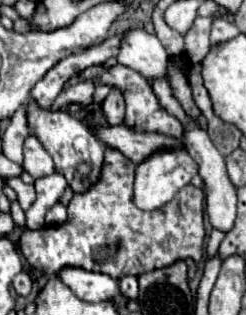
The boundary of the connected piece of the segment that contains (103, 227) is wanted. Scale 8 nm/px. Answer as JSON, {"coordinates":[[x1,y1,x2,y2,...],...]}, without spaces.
{"coordinates":[[107,148,101,178,85,192,73,194,67,206,69,218,61,226,23,230,21,252,29,266,49,276,57,274,65,266,73,266,121,278,123,274,143,274,147,270,163,268,175,260,193,258,199,262,205,240,203,190,189,184,175,194,173,202,167,202,159,210,145,212,133,204,133,170,135,164,131,160,121,152]]}

